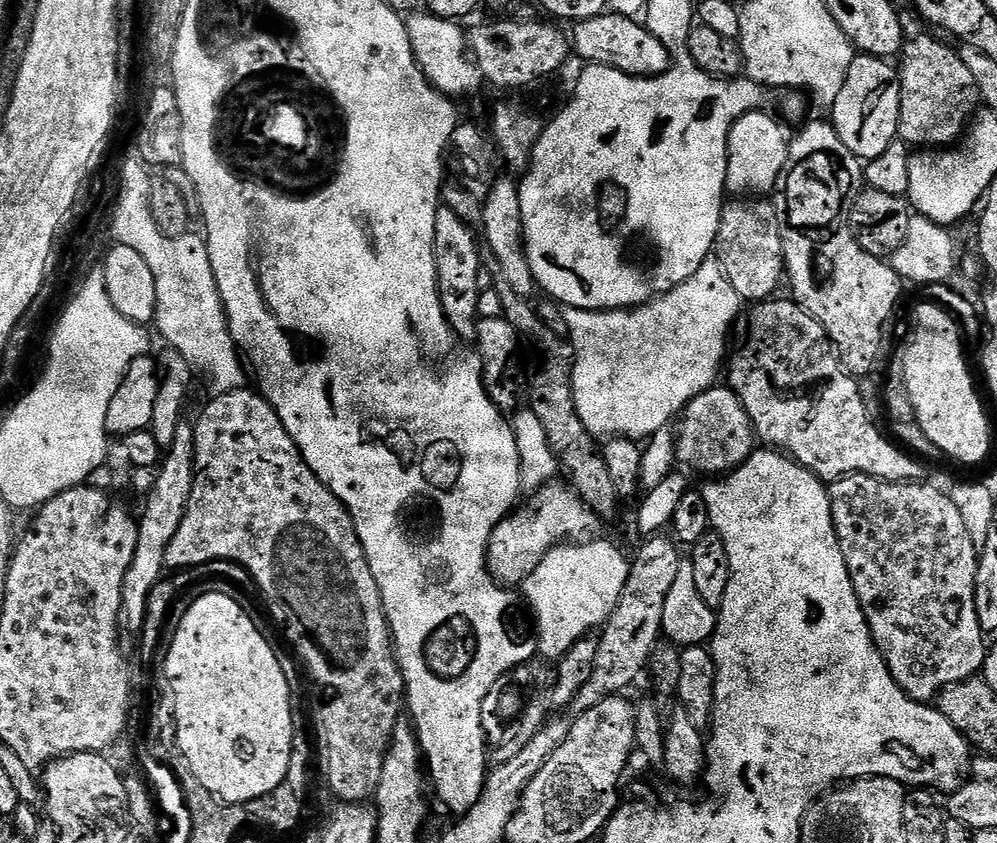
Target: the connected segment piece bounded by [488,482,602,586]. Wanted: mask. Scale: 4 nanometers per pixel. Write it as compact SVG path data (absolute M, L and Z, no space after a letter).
M549 482L535 493L528 508L517 507L496 527L496 535L488 543L488 572L497 584L520 586L534 574L542 558L551 548L565 542L587 542L597 535L601 517L588 506L576 489L567 483Z

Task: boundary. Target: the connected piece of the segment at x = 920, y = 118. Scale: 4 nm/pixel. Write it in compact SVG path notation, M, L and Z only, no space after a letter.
M916 36L907 41L898 60L900 78L900 127L899 139L909 146L921 144L924 148L936 148L951 145L965 135L974 113L981 107L978 82L966 66L966 62L954 47L947 48L940 40L932 36Z

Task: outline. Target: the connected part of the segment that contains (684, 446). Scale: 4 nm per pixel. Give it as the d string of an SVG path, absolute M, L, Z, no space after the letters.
M713 386L698 394L688 403L678 420L677 461L681 465L685 464L685 469L705 472L708 478L730 473L746 463L757 444L758 437L752 431L752 423L744 404L735 391L727 386Z

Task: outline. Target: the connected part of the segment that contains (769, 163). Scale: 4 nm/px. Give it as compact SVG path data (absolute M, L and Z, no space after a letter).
M767 111L751 112L730 130L728 139L728 165L726 166L725 189L736 198L764 198L775 189L782 170L786 166L789 133L784 133L785 125L779 119L767 116Z

